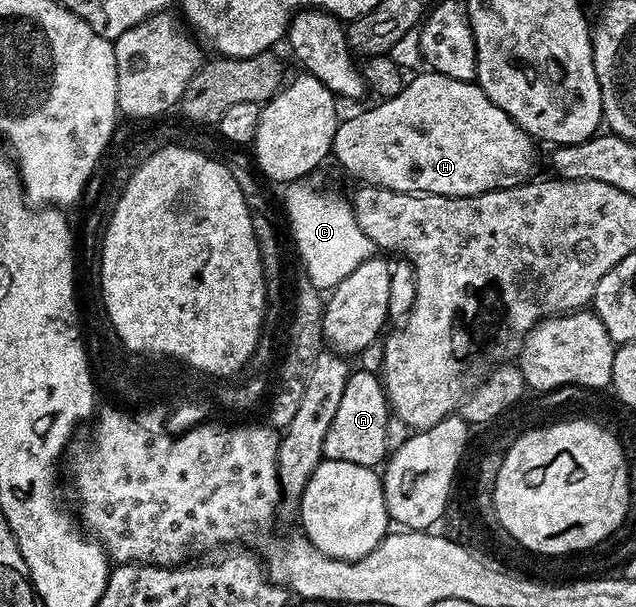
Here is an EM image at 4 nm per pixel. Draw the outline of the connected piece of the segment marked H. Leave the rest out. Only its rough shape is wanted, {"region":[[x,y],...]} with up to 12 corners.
{"region":[[410,77],[338,125],[358,183],[452,198],[534,177],[476,81]]}

